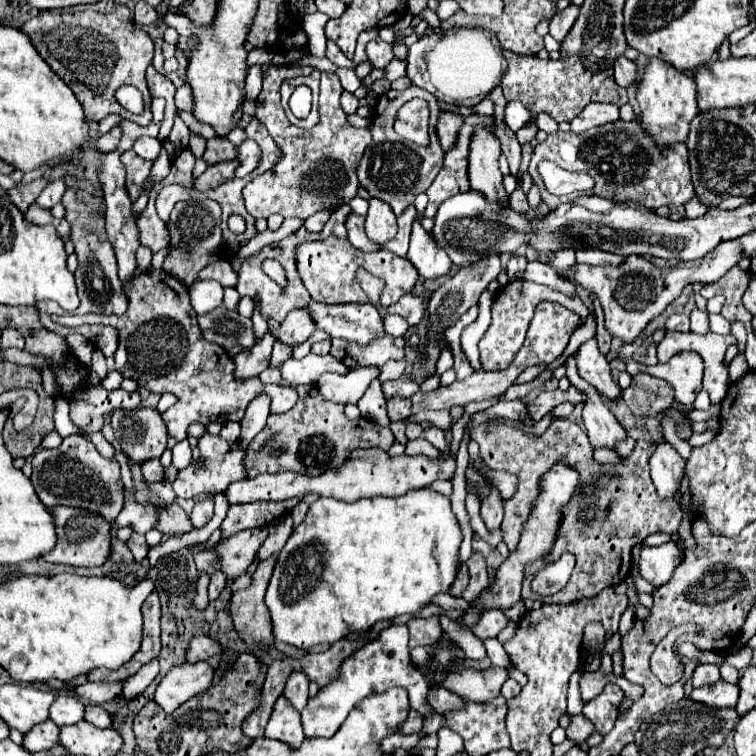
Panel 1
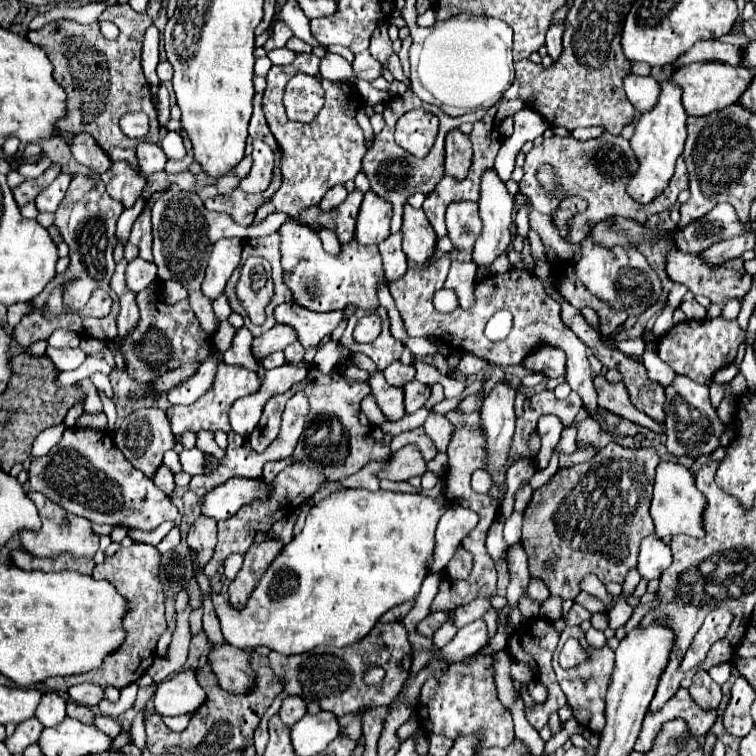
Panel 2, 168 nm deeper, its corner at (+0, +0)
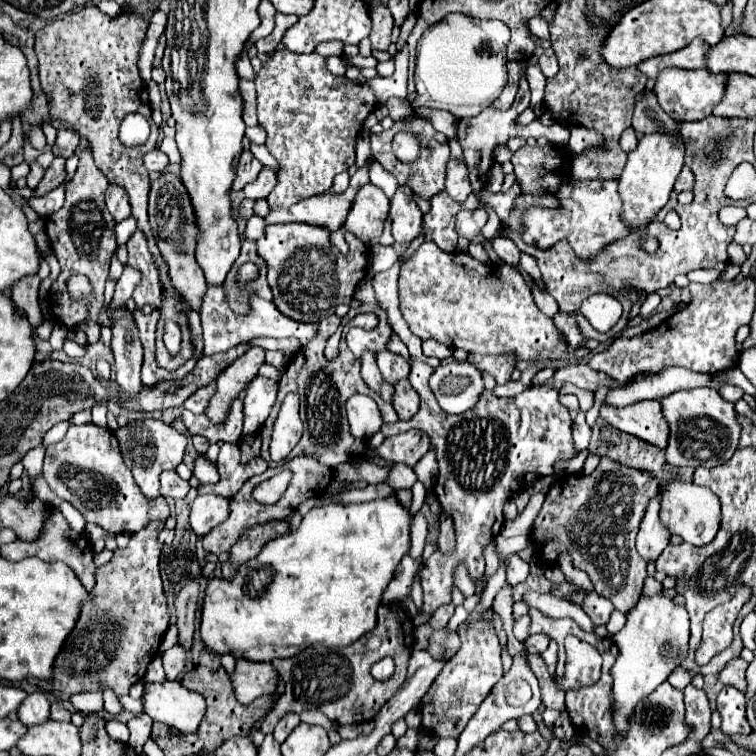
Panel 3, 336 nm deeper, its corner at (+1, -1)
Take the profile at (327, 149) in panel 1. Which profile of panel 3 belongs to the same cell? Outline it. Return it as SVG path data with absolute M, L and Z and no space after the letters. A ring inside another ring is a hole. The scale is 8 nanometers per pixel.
M275 51L271 55L269 61L263 63L263 67L255 73L255 79L253 79L255 87L257 87L257 121L259 125L267 131L267 149L269 153L279 161L281 165L281 171L277 173L277 187L271 191L271 195L267 197L269 205L271 207L291 207L295 205L299 199L307 199L307 197L313 197L313 195L321 195L321 193L327 193L333 185L333 177L341 171L347 171L353 163L355 163L355 141L357 141L357 135L363 127L363 121L367 119L367 115L377 107L377 99L375 99L375 93L371 91L369 83L355 83L355 81L349 81L347 77L335 77L329 73L327 65L325 65L325 57L317 55L317 53L309 53L309 55L295 55L291 51Z

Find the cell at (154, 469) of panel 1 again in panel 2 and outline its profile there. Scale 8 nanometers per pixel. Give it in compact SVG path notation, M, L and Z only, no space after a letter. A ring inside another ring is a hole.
M160 466L158 470L156 470L156 474L154 474L154 484L164 492L164 494L170 494L172 490L174 490L174 474L170 472L170 468L168 466Z

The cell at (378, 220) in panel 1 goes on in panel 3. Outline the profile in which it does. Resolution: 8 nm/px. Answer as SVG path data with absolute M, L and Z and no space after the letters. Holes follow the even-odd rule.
M367 183L359 189L359 193L353 199L349 217L345 221L345 229L363 239L363 243L367 243L369 247L373 247L379 243L387 213L389 213L387 195L373 183Z

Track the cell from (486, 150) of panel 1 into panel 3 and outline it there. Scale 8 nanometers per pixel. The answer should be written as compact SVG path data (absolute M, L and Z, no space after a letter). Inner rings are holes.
M495 237L495 239L491 241L491 245L493 245L495 253L499 255L499 259L501 259L503 263L507 263L507 265L511 265L511 267L515 267L515 269L519 267L521 251L515 247L515 243L513 243L513 241L503 239L503 237Z

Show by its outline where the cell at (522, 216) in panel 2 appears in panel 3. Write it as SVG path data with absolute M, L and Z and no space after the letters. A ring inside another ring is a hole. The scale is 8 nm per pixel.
M523 253L523 255L521 255L521 269L531 277L531 281L533 281L541 291L545 291L545 283L543 283L543 277L541 277L541 271L539 271L535 259L531 259L529 255Z

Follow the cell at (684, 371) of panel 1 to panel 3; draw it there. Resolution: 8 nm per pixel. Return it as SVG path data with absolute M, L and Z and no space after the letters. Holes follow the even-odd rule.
M697 387L671 393L661 399L663 415L671 427L669 445L665 449L667 463L675 467L717 467L727 463L737 451L741 425L737 421L735 405L725 401L719 391L711 387Z

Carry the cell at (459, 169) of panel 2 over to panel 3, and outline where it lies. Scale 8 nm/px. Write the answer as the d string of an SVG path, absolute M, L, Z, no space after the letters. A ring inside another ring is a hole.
M453 159L449 161L445 191L457 203L463 203L467 199L467 195L471 193L471 185L469 185L469 171L467 171L465 163L459 163L459 161L453 161Z

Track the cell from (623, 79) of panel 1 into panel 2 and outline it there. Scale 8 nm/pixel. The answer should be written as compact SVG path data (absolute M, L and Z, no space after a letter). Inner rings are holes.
M636 74L624 76L624 92L638 112L650 110L656 104L656 98L660 94L658 88L660 84L652 76L636 76Z

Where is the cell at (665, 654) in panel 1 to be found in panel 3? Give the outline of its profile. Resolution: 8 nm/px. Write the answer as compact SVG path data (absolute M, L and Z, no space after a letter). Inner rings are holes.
M739 585L733 599L715 607L703 623L703 643L695 655L699 665L707 665L711 657L725 651L733 639L733 624L743 605L751 596L751 590Z

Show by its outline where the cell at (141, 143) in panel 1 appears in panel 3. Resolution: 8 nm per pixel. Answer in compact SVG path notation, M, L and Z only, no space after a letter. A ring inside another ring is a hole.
M159 149L149 151L149 153L143 157L143 161L145 161L145 167L147 167L149 171L163 171L163 169L167 167L167 163L169 163L167 155L165 155L163 151L159 151Z

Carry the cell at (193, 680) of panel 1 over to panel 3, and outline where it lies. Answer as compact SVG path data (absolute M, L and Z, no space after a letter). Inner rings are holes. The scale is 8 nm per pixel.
M147 681L143 685L143 711L153 721L175 725L183 733L197 733L205 715L205 703L199 693L185 689L179 681Z

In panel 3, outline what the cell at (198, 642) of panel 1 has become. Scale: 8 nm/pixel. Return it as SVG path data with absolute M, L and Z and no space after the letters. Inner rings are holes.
M237 661L231 683L239 703L251 703L261 695L271 695L277 689L279 675L271 663L243 663Z

